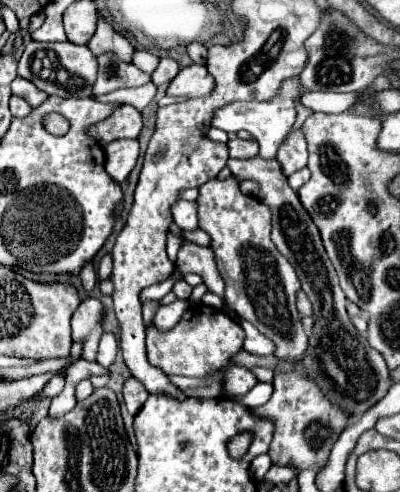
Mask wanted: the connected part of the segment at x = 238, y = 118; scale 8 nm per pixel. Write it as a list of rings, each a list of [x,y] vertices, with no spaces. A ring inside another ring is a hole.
[[[289,77],[281,83],[281,89],[279,89],[277,97],[273,97],[273,101],[261,101],[261,103],[257,103],[257,101],[235,101],[235,103],[219,109],[215,113],[215,119],[211,125],[217,129],[223,129],[227,133],[237,133],[241,129],[251,133],[259,141],[259,147],[263,149],[263,157],[273,159],[277,155],[279,143],[285,139],[285,135],[291,131],[291,127],[297,119],[295,101],[299,101],[305,93],[309,93],[309,91],[301,85],[299,77]]]

